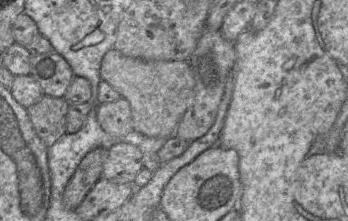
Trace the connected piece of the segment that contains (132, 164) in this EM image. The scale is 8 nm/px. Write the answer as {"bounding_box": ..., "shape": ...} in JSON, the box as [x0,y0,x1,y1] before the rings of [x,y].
{"bounding_box":[102,142,143,184],"shape":[[[121,142],[107,150],[102,178],[120,184],[132,184],[142,168],[143,156],[140,149],[130,143]]]}

